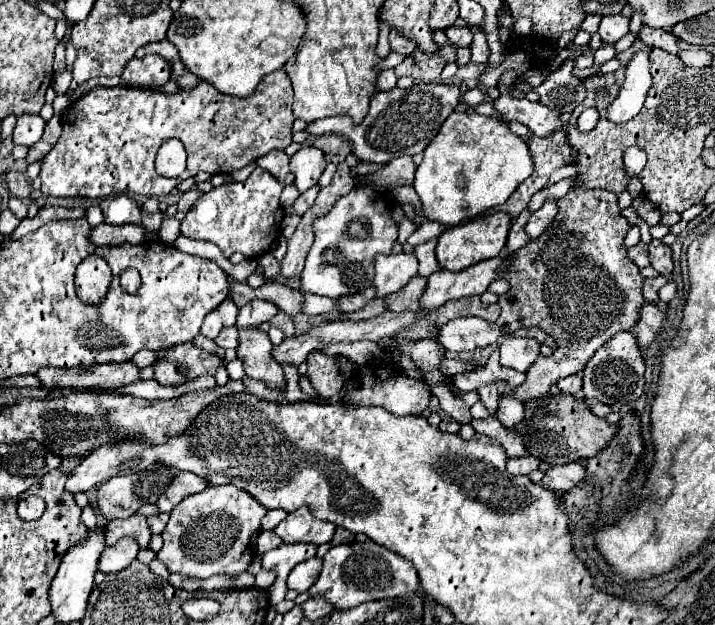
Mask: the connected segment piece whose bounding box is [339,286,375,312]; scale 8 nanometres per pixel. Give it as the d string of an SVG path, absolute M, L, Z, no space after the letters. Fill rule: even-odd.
M375 286L363 290L363 292L359 292L359 294L353 294L353 296L343 296L343 298L339 300L339 308L341 308L341 312L359 312L359 310L363 310L363 306L365 306L371 298L375 298Z

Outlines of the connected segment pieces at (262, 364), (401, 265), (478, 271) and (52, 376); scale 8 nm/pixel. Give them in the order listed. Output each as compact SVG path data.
M239 328L237 356L245 362L245 374L253 380L263 382L269 390L285 390L283 368L271 358L269 336L257 328Z
M399 252L399 254L379 254L375 256L375 280L377 296L385 298L403 286L409 284L413 276L417 276L417 256L411 252Z
M497 256L495 260L483 260L483 264L473 264L471 268L465 268L465 272L433 272L427 278L427 286L419 298L419 306L431 312L449 300L483 294L489 282L497 278L497 272L501 268L503 258Z
M131 360L119 364L93 364L89 368L41 368L37 378L45 388L117 390L141 380L141 368Z

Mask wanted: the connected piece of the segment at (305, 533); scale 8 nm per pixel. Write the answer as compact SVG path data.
M303 506L295 512L289 512L287 518L281 520L273 532L287 544L311 542L321 546L325 542L331 542L335 534L335 524L317 520L315 516L311 516L311 510Z

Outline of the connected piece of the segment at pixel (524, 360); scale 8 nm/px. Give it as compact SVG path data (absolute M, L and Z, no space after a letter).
M507 336L503 338L499 350L501 350L501 366L527 372L533 362L539 358L541 344L535 338L515 338Z

